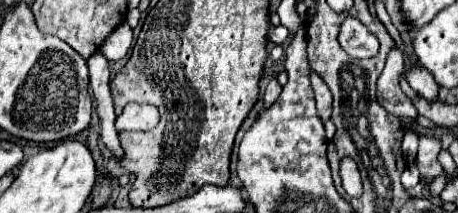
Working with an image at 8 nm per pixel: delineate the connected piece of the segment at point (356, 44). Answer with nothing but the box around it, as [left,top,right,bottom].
[338,18,378,58]

